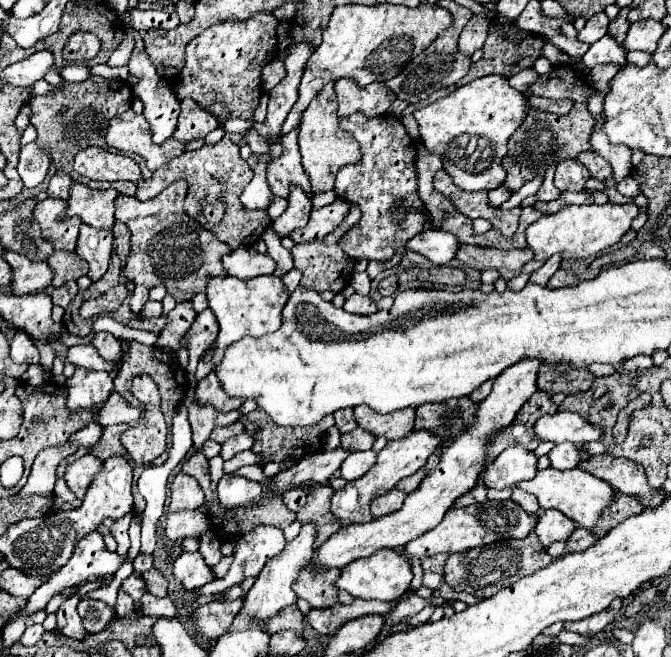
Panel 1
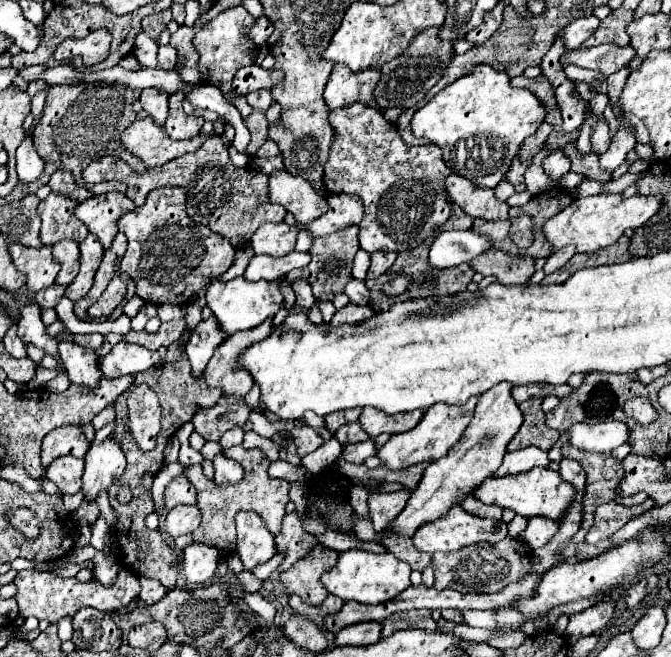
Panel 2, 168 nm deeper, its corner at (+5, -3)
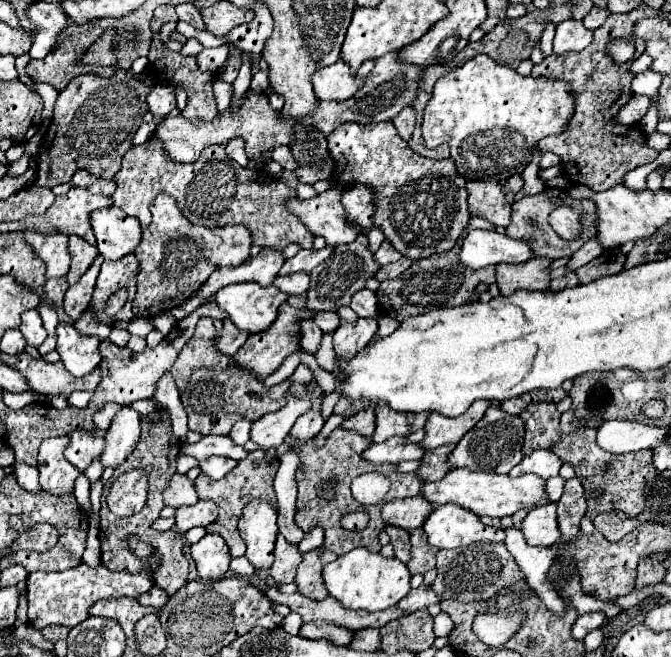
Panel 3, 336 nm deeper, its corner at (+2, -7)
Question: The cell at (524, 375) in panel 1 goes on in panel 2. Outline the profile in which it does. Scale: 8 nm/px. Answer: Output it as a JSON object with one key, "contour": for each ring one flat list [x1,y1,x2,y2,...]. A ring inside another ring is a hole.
{"contour":[[498,383,486,393,480,395,476,405,476,415,472,417,470,425,464,429,462,439,448,451,446,457,432,461,418,487,412,491,404,511,392,521,390,529,382,531,380,537,398,533,412,537,418,527,434,521,434,517,442,517,450,511,450,507,458,505,462,499,466,499,484,479,492,477,494,471,500,467,502,457,506,453,506,445,522,425,522,411,518,403,512,397,512,383]]}

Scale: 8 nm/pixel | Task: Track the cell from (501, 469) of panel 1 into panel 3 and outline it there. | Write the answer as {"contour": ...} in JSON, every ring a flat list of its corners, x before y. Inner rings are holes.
{"contour":[[533,451,531,455,525,455,523,461,509,471,509,475,517,477,523,473,533,473,543,479,549,479,549,477,559,475,561,465,563,461,553,451]]}

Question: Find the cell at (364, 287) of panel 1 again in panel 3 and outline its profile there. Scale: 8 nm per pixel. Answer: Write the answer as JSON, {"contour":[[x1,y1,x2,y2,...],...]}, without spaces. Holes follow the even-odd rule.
{"contour":[[361,289,359,293,353,295,351,299,351,309,359,315,359,317,379,317,379,309,377,309,377,297,373,291,369,289]]}

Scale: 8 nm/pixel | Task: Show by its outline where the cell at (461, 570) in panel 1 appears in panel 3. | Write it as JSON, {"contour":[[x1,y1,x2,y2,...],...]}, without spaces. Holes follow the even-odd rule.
{"contour":[[473,543,437,553,437,579,431,587,439,599,457,599,469,603,485,601,519,579,525,579,525,575,503,543]]}

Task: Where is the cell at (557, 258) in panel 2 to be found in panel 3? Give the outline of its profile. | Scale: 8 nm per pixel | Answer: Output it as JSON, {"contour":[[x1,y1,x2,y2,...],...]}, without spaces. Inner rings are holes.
{"contour":[[593,237,593,239,589,239,577,253,573,253,573,257,571,257,571,261,569,261,567,267,569,267,569,269,583,267,583,265,587,265,589,261,597,259,601,253,603,253,603,247,601,247,601,243,597,241,597,237]]}

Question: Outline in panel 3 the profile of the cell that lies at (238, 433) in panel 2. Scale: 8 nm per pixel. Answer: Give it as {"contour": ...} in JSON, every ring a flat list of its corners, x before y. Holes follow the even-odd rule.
{"contour":[[241,419,233,425,229,437,233,439,235,445,245,445,249,441,249,427,251,427,251,421,247,421,247,419]]}

